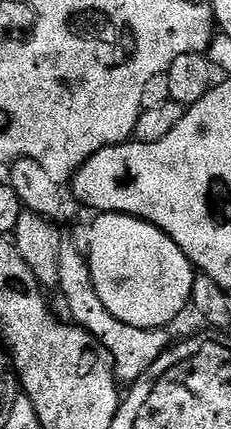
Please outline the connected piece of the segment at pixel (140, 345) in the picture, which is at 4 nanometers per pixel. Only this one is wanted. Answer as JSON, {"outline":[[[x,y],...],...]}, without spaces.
{"outline":[[[66,239],[62,243],[62,251],[58,255],[58,271],[60,279],[58,293],[64,296],[64,301],[72,312],[71,320],[81,325],[109,353],[113,365],[116,366],[116,376],[121,382],[131,383],[138,380],[167,349],[172,348],[174,336],[172,337],[171,328],[130,327],[130,323],[122,323],[122,319],[106,311],[106,303],[98,299],[98,291],[90,275],[87,256],[78,253],[71,239]]]}

